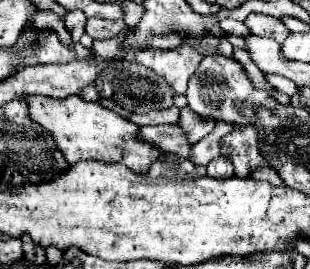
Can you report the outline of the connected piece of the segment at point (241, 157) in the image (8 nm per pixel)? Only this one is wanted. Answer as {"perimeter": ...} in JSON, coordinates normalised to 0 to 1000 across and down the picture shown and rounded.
{"perimeter":[[[784,465],[777,480],[752,480],[713,517],[713,576],[739,584],[765,658],[810,658],[829,621],[855,613],[855,584],[835,561],[829,480],[816,465]]]}

